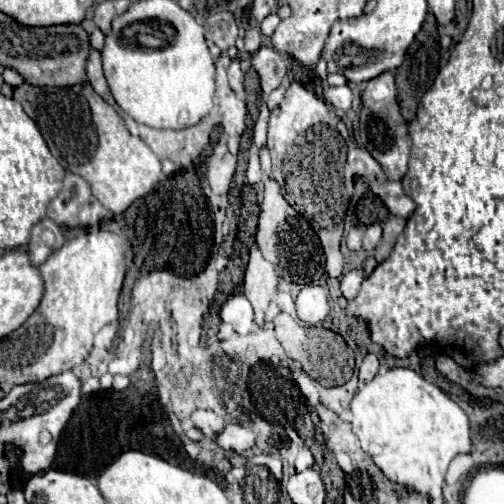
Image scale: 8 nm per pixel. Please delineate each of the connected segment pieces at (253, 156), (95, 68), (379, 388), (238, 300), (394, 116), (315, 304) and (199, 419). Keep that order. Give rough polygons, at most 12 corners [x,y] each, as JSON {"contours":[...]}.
{"contours":[[[250,152],[246,180],[258,184],[262,180],[258,152]],[[98,50],[88,56],[88,82],[98,92],[106,86],[102,72],[102,56]],[[388,368],[356,390],[352,432],[402,486],[442,496],[470,420]],[[234,294],[220,310],[222,322],[238,334],[254,328],[252,304]],[[392,70],[366,82],[360,146],[390,180],[408,170],[412,140]],[[304,286],[296,298],[298,318],[310,326],[328,312],[328,292]],[[196,410],[194,426],[204,436],[216,438],[226,426],[212,410]]]}

